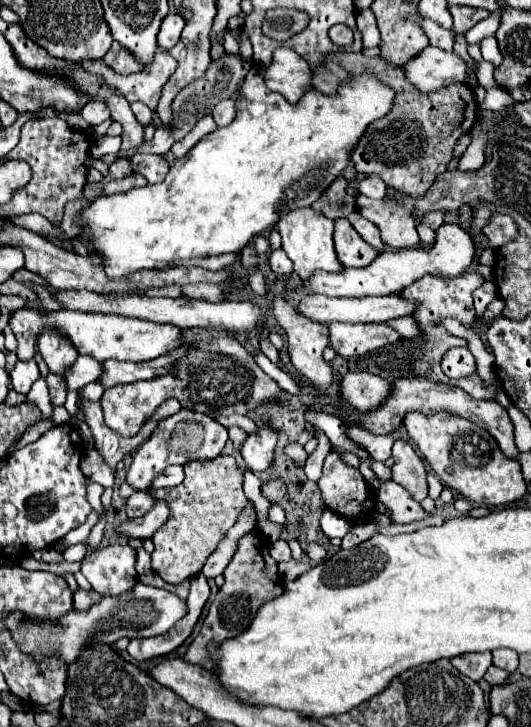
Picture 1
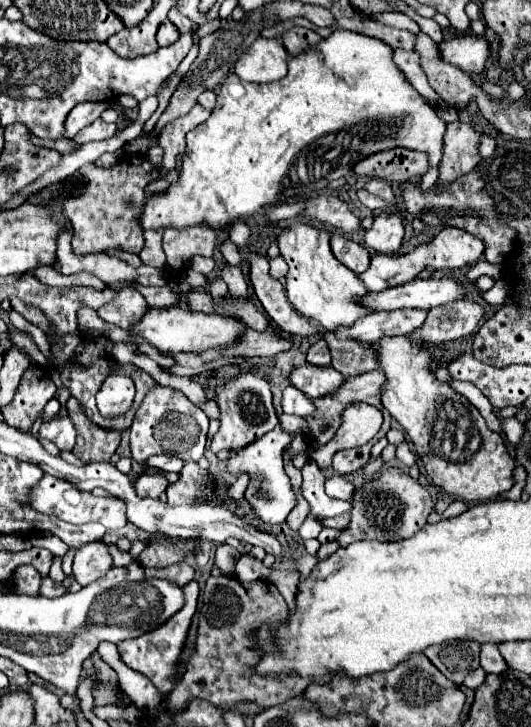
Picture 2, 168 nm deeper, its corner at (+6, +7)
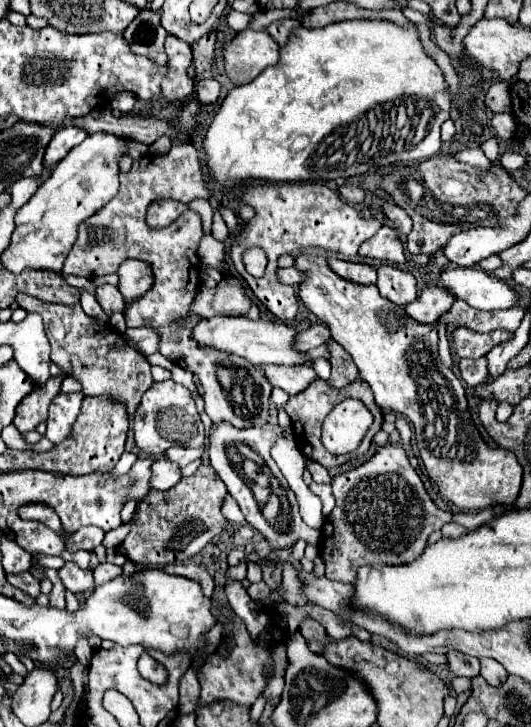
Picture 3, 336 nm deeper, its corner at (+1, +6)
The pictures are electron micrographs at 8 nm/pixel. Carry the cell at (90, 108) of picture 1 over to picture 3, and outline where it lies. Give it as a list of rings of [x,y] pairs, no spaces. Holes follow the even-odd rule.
[[[62,128],[60,132],[54,134],[46,148],[44,164],[46,168],[54,168],[76,144],[80,144],[88,134],[82,128]]]

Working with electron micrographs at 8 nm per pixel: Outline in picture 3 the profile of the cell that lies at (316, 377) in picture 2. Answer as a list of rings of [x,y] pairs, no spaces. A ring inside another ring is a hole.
[[[262,366],[264,376],[274,388],[288,392],[290,396],[302,392],[312,380],[316,380],[316,372],[312,366]]]

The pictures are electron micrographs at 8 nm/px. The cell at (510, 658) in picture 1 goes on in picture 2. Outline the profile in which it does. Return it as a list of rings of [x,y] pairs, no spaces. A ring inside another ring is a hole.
[[[491,643],[481,645],[481,667],[487,673],[503,673],[503,671],[507,671],[507,663],[499,655],[497,645],[491,645]]]

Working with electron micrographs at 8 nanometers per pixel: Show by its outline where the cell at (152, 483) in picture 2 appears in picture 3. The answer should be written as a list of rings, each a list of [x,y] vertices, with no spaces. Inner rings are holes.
[[[164,456],[154,460],[150,486],[176,486],[180,478],[182,478],[182,472],[180,472],[178,464],[172,464],[170,460],[164,460]]]

